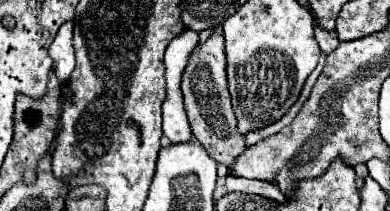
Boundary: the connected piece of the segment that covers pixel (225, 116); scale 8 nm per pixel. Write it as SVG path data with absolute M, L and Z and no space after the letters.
M212 31L210 39L200 41L196 49L190 53L188 65L182 73L182 93L184 93L184 107L188 113L194 137L218 163L224 163L230 167L234 159L246 149L246 143L236 129L236 119L230 105L222 33Z

